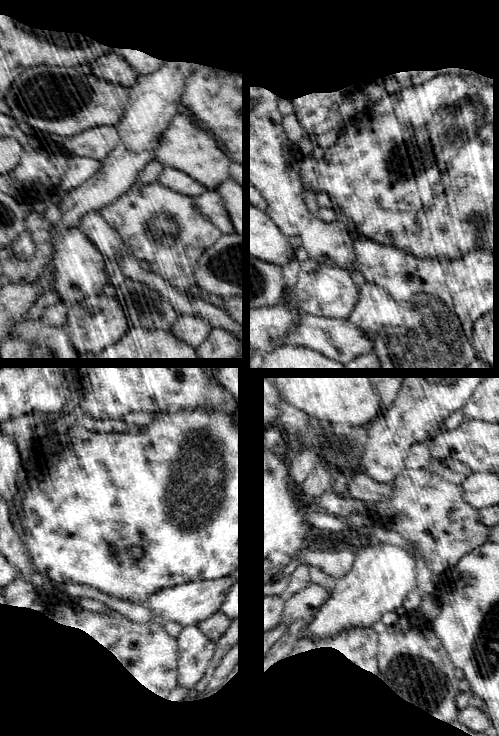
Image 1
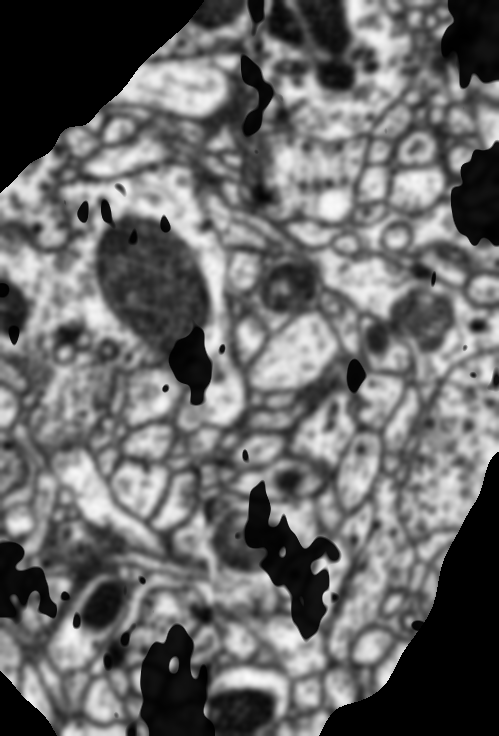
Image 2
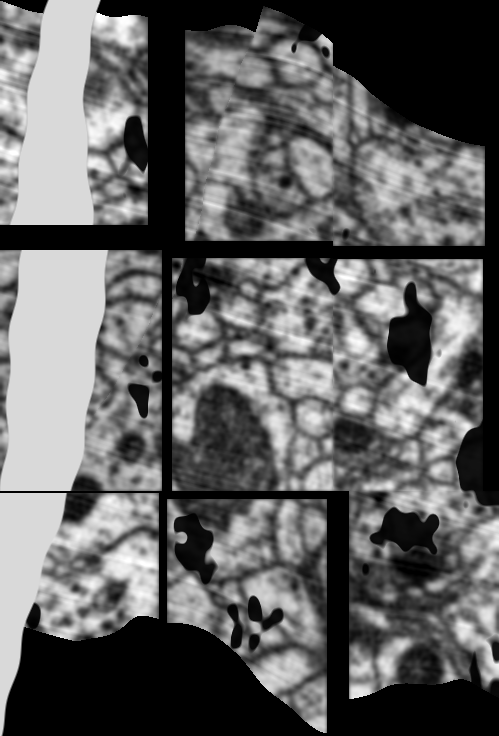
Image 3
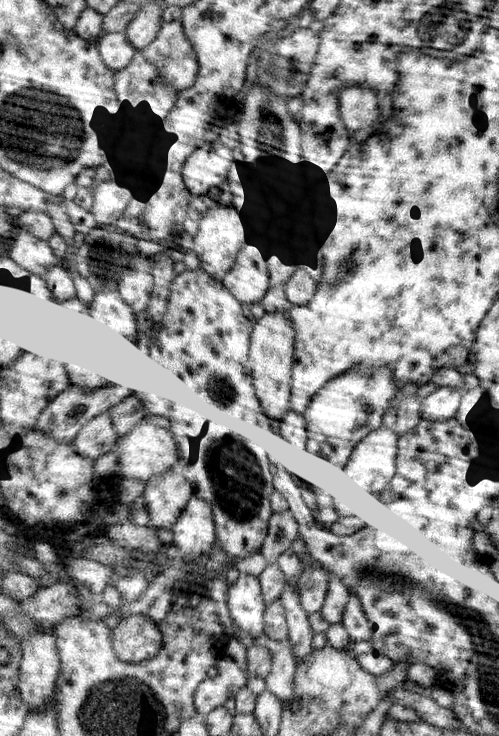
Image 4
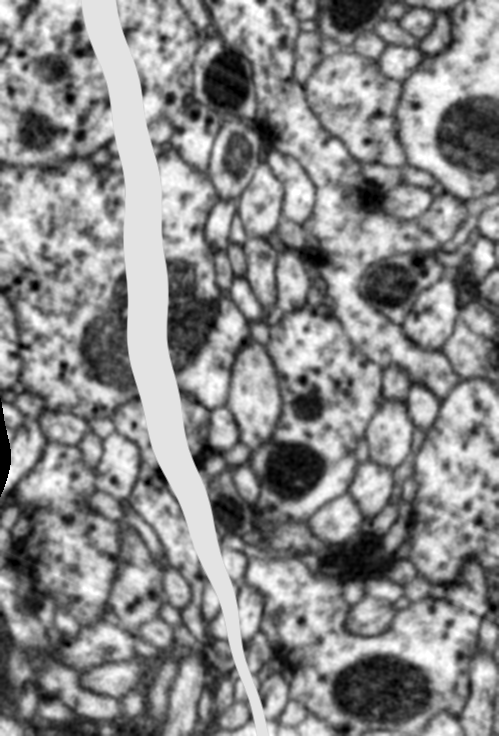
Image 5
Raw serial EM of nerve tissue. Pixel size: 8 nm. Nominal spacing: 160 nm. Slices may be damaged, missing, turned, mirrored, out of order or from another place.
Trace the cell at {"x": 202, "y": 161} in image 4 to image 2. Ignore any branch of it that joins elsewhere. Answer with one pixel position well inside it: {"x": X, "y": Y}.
{"x": 178, "y": 501}

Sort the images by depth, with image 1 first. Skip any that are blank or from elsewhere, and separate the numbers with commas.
1, 2, 3, 5, 4

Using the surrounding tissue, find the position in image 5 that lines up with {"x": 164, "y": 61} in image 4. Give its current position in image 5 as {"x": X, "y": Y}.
{"x": 326, "y": 74}

